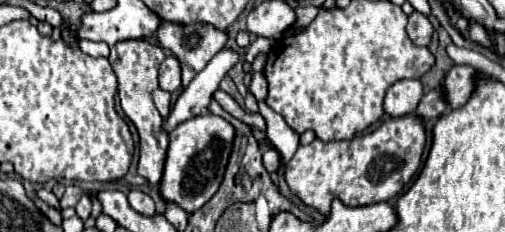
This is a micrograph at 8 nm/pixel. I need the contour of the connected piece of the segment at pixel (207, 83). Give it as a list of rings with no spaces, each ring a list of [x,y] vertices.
[[[221,50],[219,54],[215,54],[215,58],[205,66],[205,70],[201,70],[189,82],[189,86],[181,88],[181,94],[177,96],[177,102],[171,106],[169,116],[163,120],[161,130],[171,132],[181,122],[205,114],[213,92],[219,88],[221,78],[235,62],[237,62],[237,54],[231,50]]]

